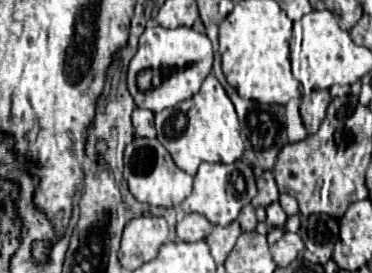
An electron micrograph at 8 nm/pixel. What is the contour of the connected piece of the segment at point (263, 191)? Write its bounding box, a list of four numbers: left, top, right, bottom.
[252,172,278,206]

